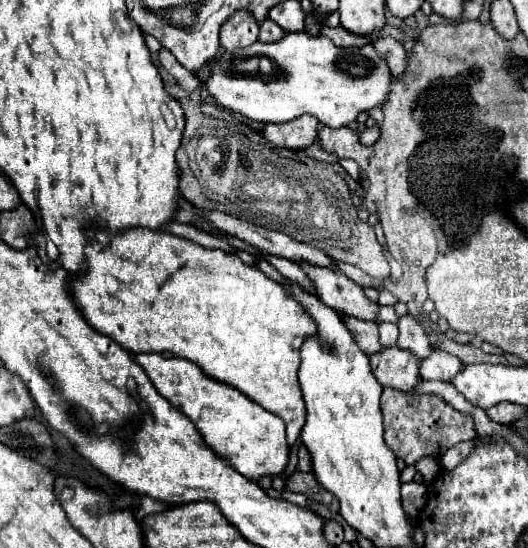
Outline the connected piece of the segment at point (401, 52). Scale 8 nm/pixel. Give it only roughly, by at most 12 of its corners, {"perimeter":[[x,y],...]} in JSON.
{"perimeter":[[392,37],[376,41],[392,75],[406,71],[408,53]]}

